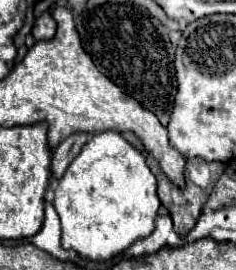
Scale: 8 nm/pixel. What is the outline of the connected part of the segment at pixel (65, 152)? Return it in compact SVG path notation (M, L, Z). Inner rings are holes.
M74 133L70 137L66 137L58 147L56 151L52 153L52 179L60 179L64 175L64 171L68 169L68 165L72 163L72 159L80 153L80 149L84 147L88 135L86 133Z

